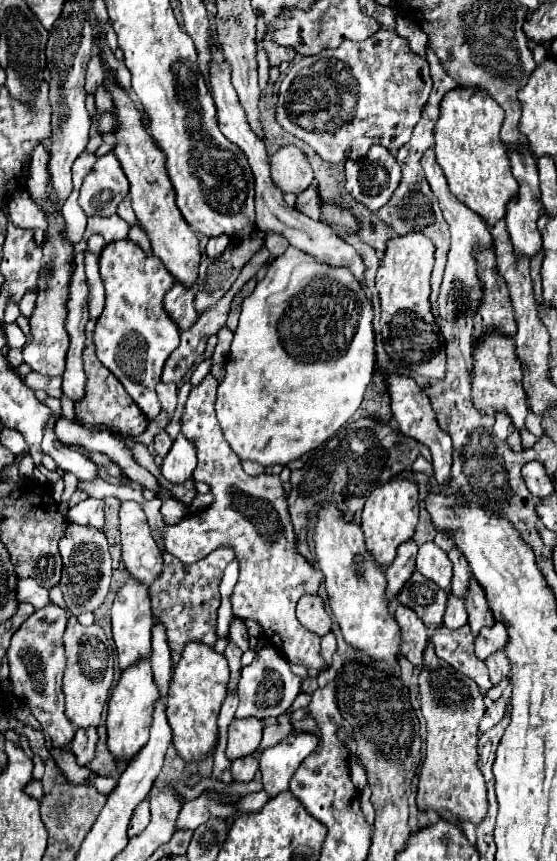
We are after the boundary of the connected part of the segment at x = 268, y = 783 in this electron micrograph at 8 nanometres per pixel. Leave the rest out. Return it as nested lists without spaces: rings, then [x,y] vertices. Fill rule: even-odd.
[[[290,734],[274,748],[266,748],[260,756],[262,784],[270,798],[286,792],[290,778],[294,776],[300,762],[316,748],[316,738],[312,734]]]

